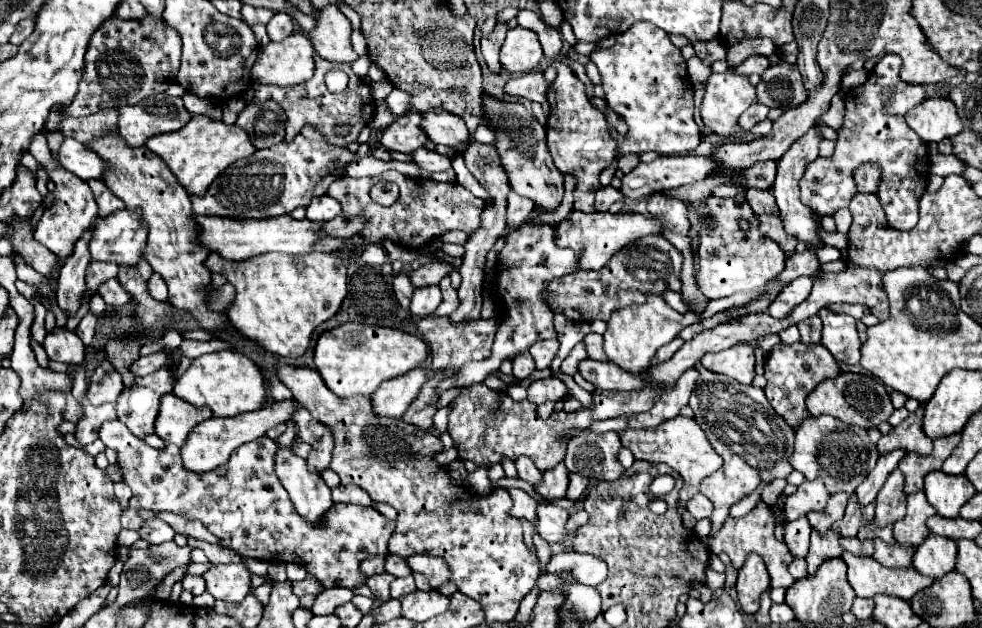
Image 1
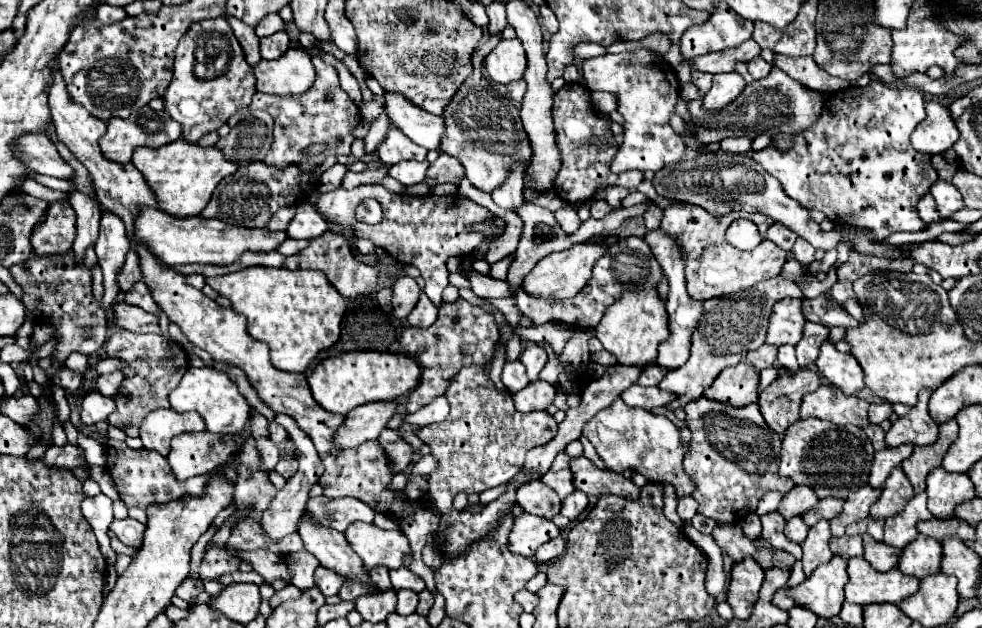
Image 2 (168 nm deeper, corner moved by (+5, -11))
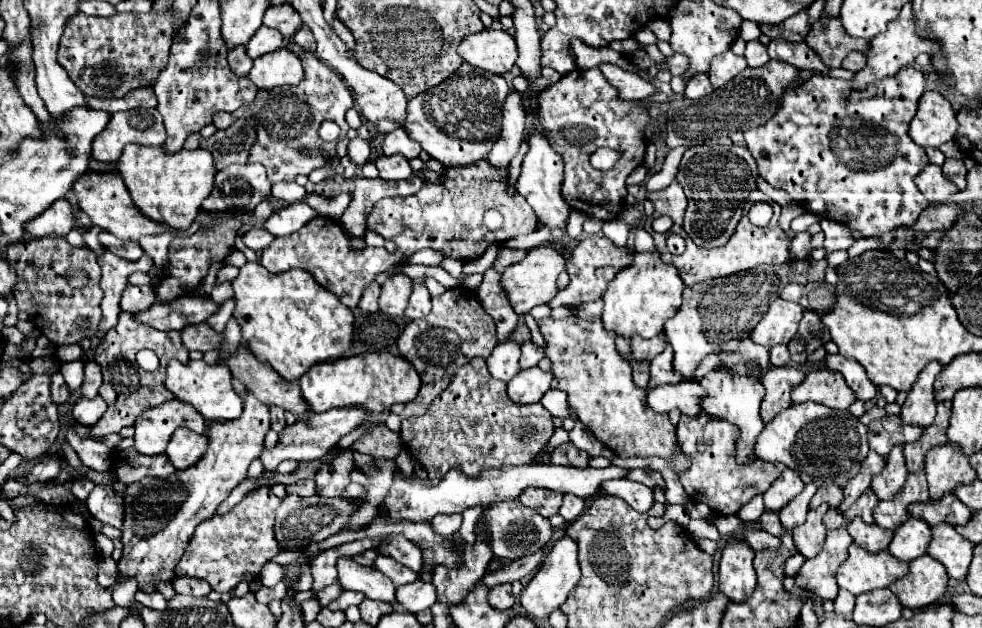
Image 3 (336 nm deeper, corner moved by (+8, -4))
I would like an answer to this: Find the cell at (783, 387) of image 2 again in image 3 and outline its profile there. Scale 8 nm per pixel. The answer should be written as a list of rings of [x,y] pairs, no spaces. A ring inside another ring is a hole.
[[[790,366],[770,368],[760,378],[765,387],[765,396],[761,401],[761,417],[765,423],[771,423],[779,411],[791,405],[790,393],[804,378],[801,370]]]

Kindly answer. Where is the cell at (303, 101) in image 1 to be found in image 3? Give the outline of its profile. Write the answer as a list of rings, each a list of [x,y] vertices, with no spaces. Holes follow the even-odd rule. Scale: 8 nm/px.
[[[301,51],[299,59],[301,59],[301,63],[305,67],[305,79],[299,85],[295,85],[295,87],[283,87],[283,89],[261,89],[261,91],[257,91],[255,101],[249,103],[249,105],[243,105],[237,111],[237,117],[235,117],[235,119],[249,117],[249,115],[257,117],[257,141],[255,141],[255,145],[249,151],[249,163],[261,163],[261,165],[265,165],[267,179],[271,183],[277,183],[277,181],[295,181],[297,175],[309,175],[315,167],[323,165],[323,161],[325,161],[325,157],[321,153],[323,149],[327,151],[327,155],[335,157],[337,143],[325,143],[325,141],[321,141],[321,137],[317,133],[319,125],[325,119],[335,121],[341,127],[343,135],[347,135],[347,131],[349,131],[349,125],[345,121],[345,113],[347,113],[347,109],[353,107],[355,101],[353,101],[351,89],[347,87],[347,83],[343,83],[343,77],[339,73],[335,73],[331,67],[327,67],[327,63],[323,63],[319,57],[315,57],[309,51]],[[301,147],[307,147],[309,155],[301,155],[299,153]]]

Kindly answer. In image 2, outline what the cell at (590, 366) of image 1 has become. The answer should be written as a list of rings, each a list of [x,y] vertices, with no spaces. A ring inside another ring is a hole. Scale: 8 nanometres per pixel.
[[[630,386],[630,390],[624,390],[620,396],[628,406],[636,406],[636,408],[644,408],[644,410],[654,410],[654,408],[664,408],[668,406],[676,394],[668,392],[668,390],[660,390],[660,388],[642,388],[642,386]]]

